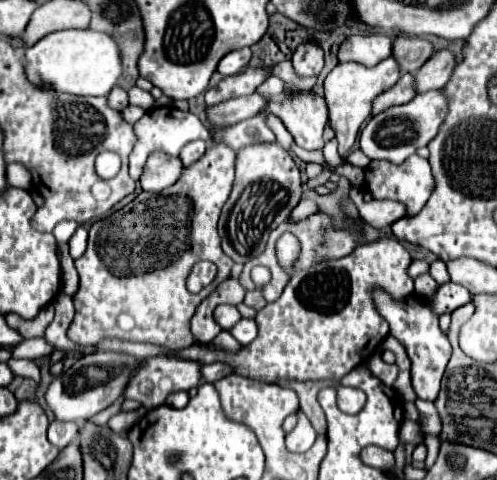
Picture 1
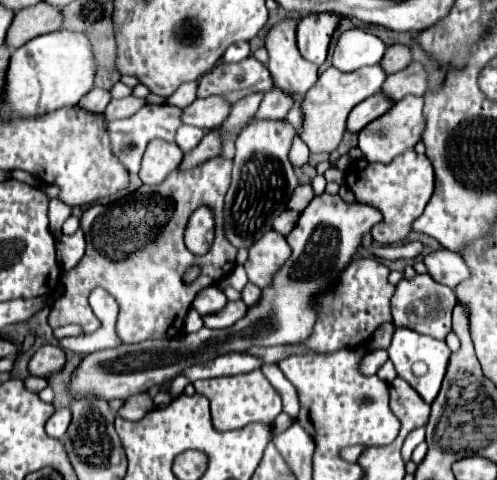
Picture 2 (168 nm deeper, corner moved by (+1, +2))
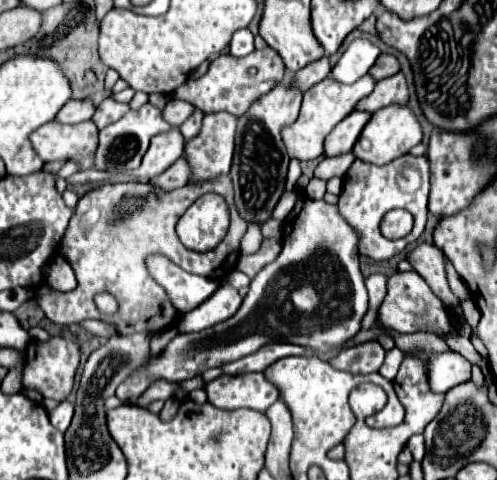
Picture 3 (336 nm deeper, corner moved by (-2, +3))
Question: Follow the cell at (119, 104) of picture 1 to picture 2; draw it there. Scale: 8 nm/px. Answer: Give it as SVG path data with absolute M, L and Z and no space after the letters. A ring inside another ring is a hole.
M93 88L91 92L87 92L77 106L81 106L81 110L87 110L87 112L93 112L93 114L101 114L107 106L107 102L111 100L111 94L107 90L101 90L101 88Z

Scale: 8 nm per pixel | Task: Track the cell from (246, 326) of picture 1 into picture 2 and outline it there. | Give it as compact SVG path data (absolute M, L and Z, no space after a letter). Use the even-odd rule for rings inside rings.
M243 300L227 302L223 310L215 312L215 314L203 316L203 320L205 320L205 326L207 326L207 328L229 328L229 326L233 326L239 318L245 316L245 310L247 310L247 306L245 306Z

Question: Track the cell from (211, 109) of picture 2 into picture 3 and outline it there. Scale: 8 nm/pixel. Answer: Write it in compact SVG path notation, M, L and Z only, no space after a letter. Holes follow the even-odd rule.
M170 99L168 105L164 107L164 119L168 119L168 123L172 123L174 127L180 127L194 111L196 111L196 107L192 103L186 103L180 99Z

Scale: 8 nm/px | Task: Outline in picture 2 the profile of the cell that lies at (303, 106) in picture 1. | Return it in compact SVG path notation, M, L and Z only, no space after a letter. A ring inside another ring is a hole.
M285 18L285 20L279 20L269 32L267 32L267 38L265 38L265 48L269 52L269 62L267 62L267 68L275 80L275 86L283 88L285 92L293 92L297 94L297 102L295 106L291 108L291 112L285 116L287 122L291 122L295 126L295 130L299 132L301 130L301 120L303 120L303 114L301 114L301 98L303 94L317 82L317 66L315 64L309 64L299 48L297 48L297 38L295 38L295 32L297 32L297 20L293 18Z

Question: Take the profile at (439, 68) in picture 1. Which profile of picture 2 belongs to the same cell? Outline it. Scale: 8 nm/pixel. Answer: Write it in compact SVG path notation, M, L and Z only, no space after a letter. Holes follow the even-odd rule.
M413 62L397 74L389 74L385 84L381 86L381 94L389 96L389 100L399 102L403 96L423 96L427 88L427 76L421 64Z

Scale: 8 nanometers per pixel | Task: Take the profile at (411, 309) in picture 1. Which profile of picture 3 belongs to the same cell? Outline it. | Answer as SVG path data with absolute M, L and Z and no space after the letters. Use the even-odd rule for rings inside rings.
M406 351L404 355L420 357L426 363L426 375L430 389L434 393L446 393L456 383L470 379L470 363L454 351L442 353L422 353L422 351Z

